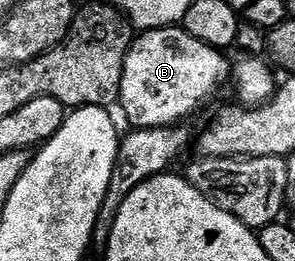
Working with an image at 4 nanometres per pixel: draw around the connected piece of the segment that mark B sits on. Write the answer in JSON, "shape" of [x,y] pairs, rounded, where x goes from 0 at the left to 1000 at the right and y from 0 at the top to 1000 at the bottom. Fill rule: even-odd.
{"shape":[[[600,96],[468,130],[417,249],[403,410],[464,494],[610,475],[678,395],[702,391],[732,356],[746,295],[780,291],[780,230],[749,211],[759,207],[739,184],[661,157],[647,126]]]}

